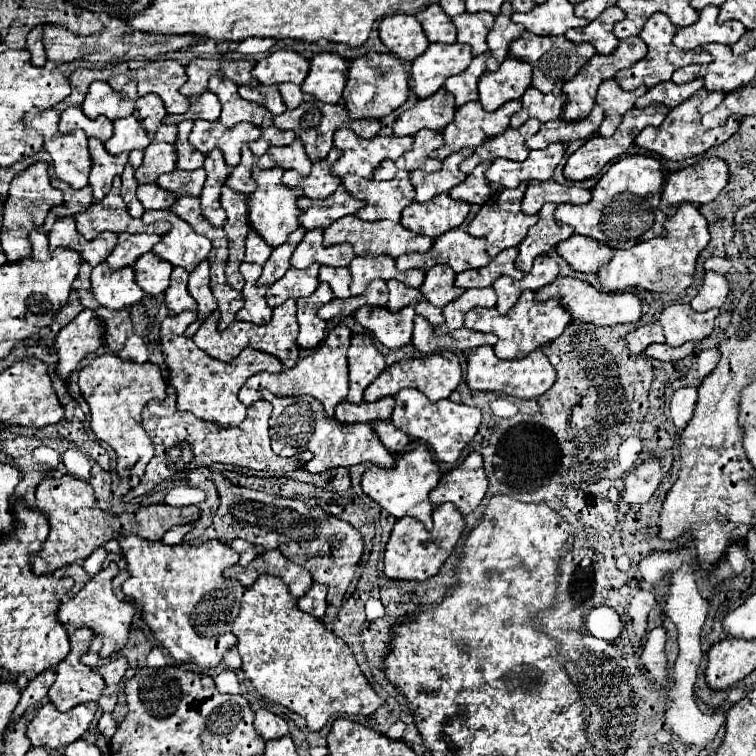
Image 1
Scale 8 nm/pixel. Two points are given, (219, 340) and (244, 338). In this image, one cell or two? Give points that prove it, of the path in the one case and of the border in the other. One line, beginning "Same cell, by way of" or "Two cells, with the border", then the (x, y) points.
Same cell, by way of (241, 340)

